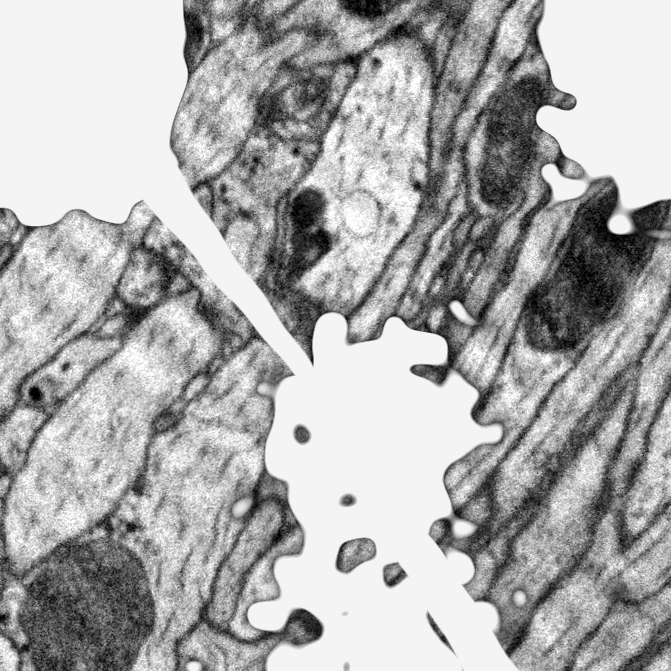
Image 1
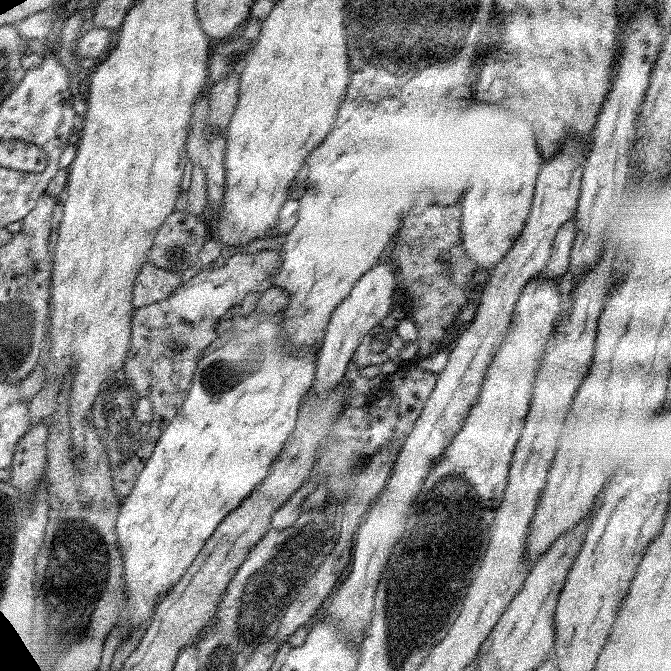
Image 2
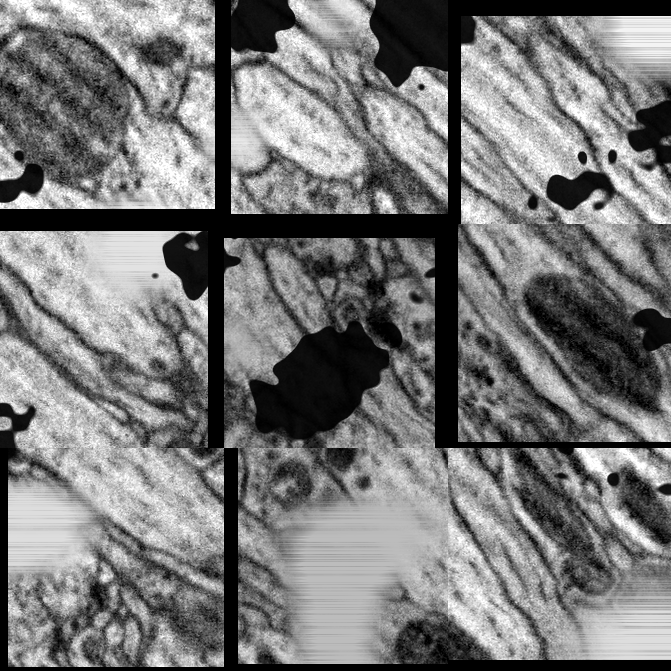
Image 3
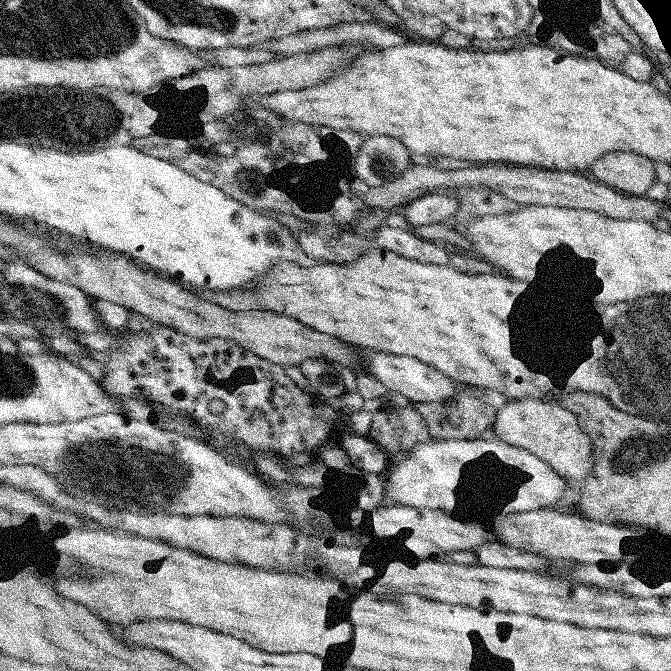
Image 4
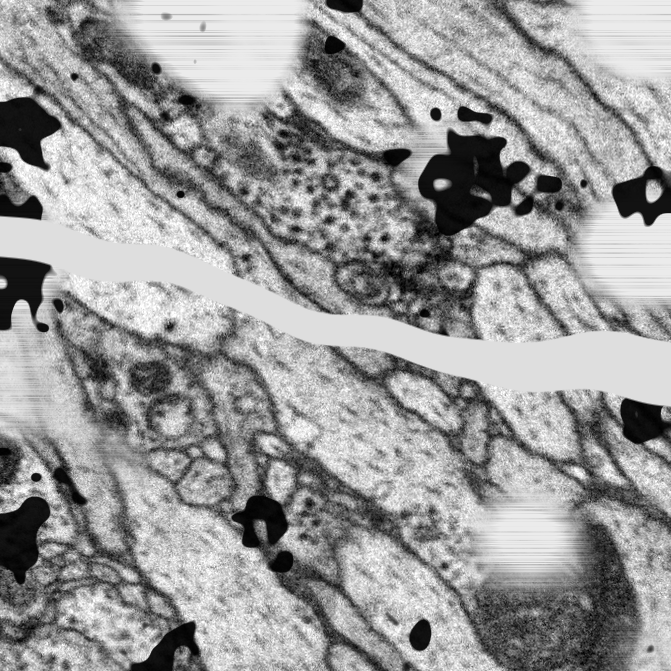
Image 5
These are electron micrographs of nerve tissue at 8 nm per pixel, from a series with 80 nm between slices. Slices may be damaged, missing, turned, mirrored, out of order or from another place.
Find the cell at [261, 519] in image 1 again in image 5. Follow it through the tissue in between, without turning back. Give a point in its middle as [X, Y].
[537, 484]

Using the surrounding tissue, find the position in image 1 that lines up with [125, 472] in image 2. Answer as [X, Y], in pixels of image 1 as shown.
[330, 77]

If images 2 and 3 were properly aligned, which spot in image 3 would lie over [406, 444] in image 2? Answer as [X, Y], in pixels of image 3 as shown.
[474, 312]

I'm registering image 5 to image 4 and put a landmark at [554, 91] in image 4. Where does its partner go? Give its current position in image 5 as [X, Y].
[251, 658]

